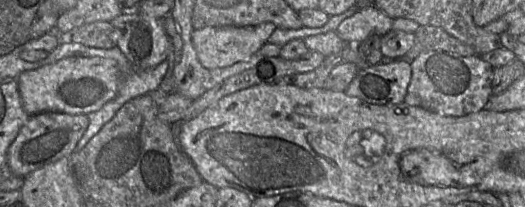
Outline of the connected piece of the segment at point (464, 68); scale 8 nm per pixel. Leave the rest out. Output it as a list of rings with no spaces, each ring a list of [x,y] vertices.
[[[445,51],[419,54],[411,63],[411,81],[405,104],[443,116],[461,117],[483,110],[492,96],[494,68],[479,55],[459,56]]]

